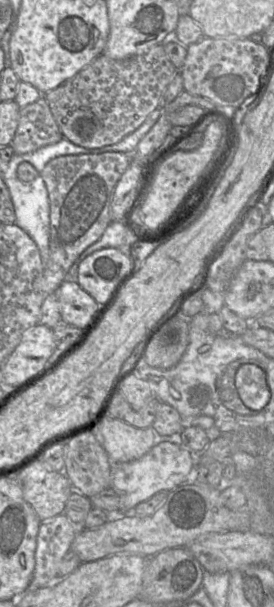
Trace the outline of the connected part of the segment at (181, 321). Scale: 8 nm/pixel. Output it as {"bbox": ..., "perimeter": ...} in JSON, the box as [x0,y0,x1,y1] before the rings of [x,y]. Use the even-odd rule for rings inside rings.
{"bbox":[145,314,189,368],"perimeter":[[[181,314],[153,337],[145,353],[145,362],[153,368],[172,368],[180,361],[188,344],[189,320]]]}

